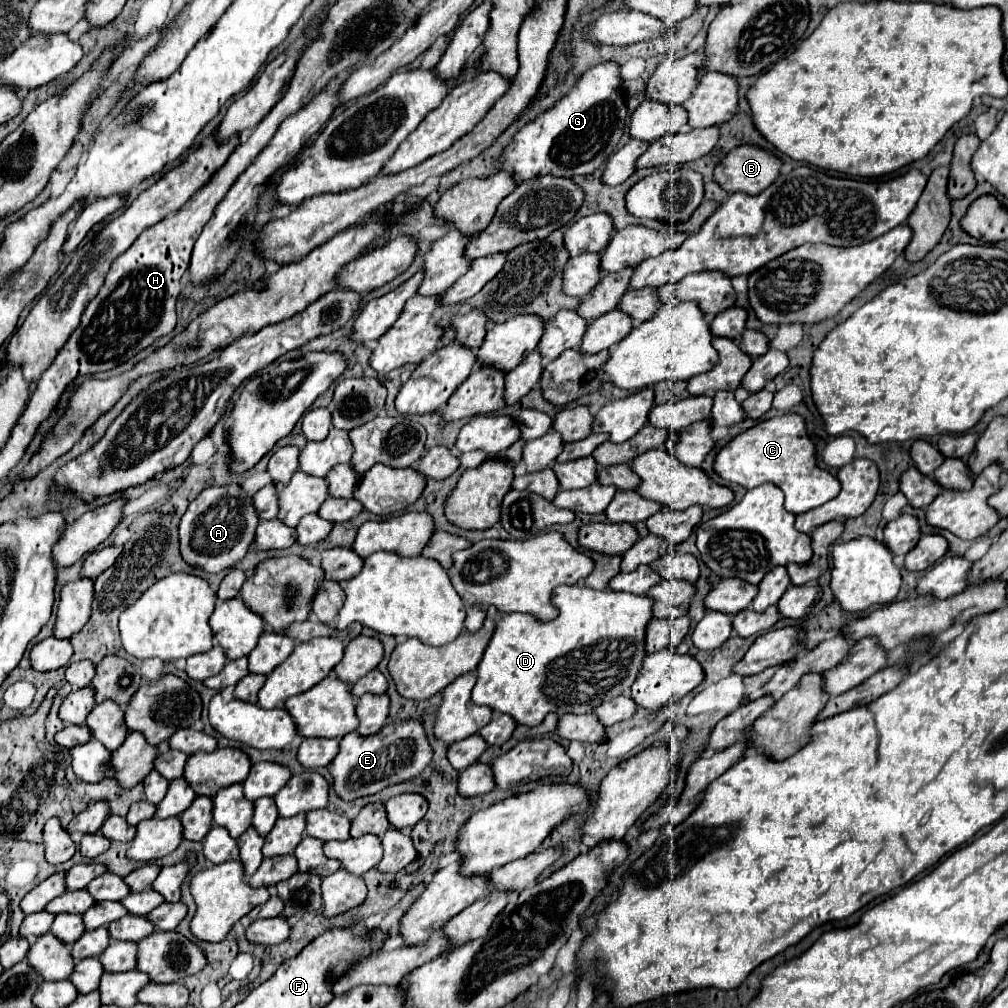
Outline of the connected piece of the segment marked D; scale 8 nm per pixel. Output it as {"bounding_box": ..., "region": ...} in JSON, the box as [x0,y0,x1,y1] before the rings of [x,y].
{"bounding_box":[471,585,653,727],"region":[[[559,585],[551,601],[559,607],[559,615],[553,621],[539,621],[525,613],[509,613],[497,621],[493,639],[477,667],[477,683],[471,693],[475,705],[509,713],[517,723],[535,727],[549,713],[591,713],[603,701],[625,693],[629,695],[629,687],[647,657],[645,631],[653,619],[653,601],[649,595],[629,595],[609,589],[597,591],[585,585]]]}

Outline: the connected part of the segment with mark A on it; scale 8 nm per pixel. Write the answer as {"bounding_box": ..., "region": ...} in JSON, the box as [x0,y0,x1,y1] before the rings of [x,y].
{"bounding_box":[179,483,261,573],"region":[[[229,483],[229,485],[213,485],[207,487],[205,491],[199,493],[197,499],[193,499],[185,511],[185,515],[181,517],[179,523],[179,541],[181,541],[181,555],[189,565],[199,565],[209,573],[219,573],[223,569],[235,567],[245,553],[251,549],[253,545],[253,535],[255,529],[259,525],[261,519],[257,519],[257,511],[253,511],[253,499],[245,493],[245,489],[239,483]]]}

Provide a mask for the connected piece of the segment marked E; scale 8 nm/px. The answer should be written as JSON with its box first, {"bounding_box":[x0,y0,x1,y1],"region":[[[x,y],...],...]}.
{"bounding_box":[331,719,433,801],"region":[[[421,719],[389,721],[379,733],[361,739],[355,731],[339,741],[339,753],[331,761],[335,791],[345,801],[355,801],[365,795],[383,791],[385,787],[409,781],[429,767],[433,761],[433,747],[427,741]]]}

